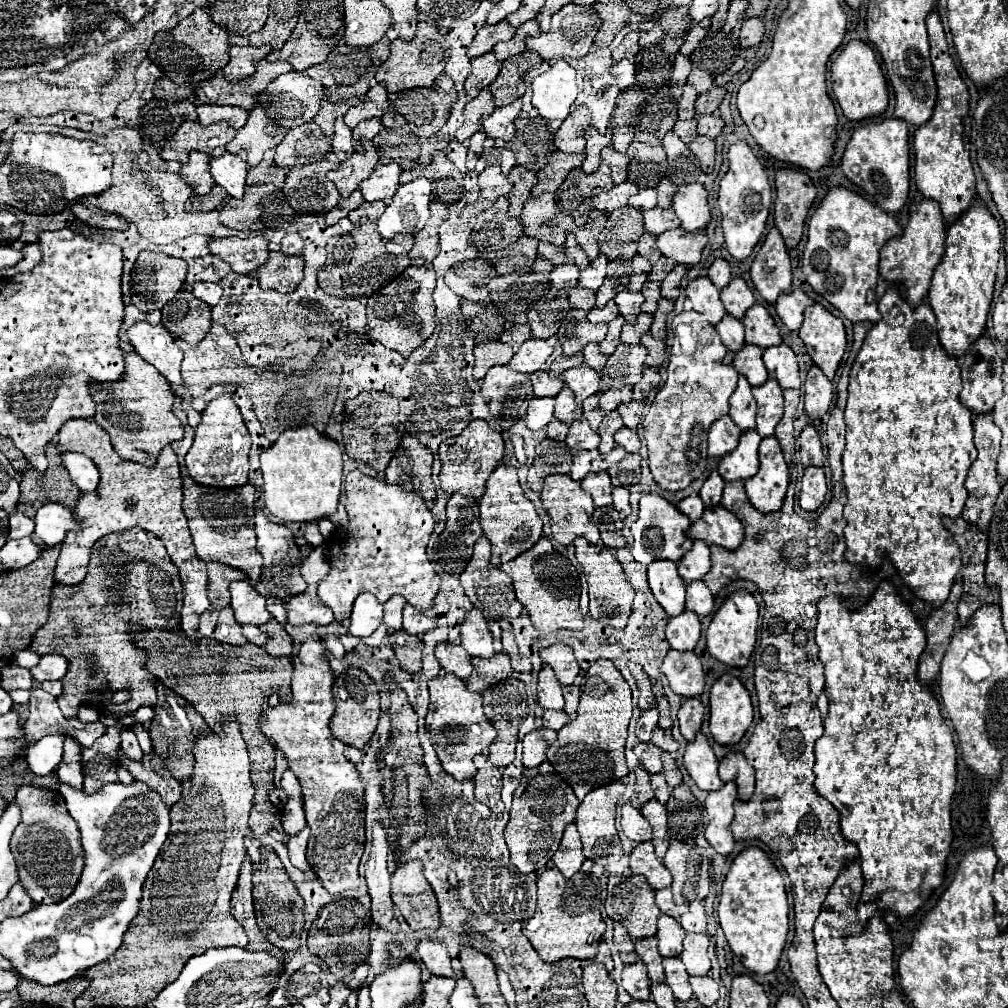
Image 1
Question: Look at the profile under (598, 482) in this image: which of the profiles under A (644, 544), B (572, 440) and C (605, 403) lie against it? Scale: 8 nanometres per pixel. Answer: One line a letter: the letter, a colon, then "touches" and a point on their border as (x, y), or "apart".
A: apart
B: apart
C: apart

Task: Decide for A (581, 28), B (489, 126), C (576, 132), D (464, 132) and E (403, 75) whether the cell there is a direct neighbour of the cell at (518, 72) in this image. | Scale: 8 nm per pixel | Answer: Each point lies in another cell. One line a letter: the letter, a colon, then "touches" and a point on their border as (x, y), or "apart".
A: touches (536, 52)
B: touches (508, 104)
C: apart
D: touches (492, 97)
E: apart

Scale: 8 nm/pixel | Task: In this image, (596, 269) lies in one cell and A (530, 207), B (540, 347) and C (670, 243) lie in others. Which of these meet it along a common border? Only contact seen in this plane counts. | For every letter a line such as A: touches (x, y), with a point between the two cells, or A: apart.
A: apart
B: apart
C: apart

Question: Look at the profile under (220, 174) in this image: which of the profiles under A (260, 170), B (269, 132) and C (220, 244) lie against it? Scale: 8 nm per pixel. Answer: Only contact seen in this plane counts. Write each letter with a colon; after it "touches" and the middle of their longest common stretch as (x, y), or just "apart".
A: touches (246, 175)
B: touches (239, 152)
C: apart

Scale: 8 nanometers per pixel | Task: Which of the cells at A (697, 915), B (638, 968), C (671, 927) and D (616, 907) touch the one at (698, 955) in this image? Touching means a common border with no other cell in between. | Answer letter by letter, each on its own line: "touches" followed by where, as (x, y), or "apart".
A: touches (695, 932)
B: apart
C: touches (681, 943)
D: apart

